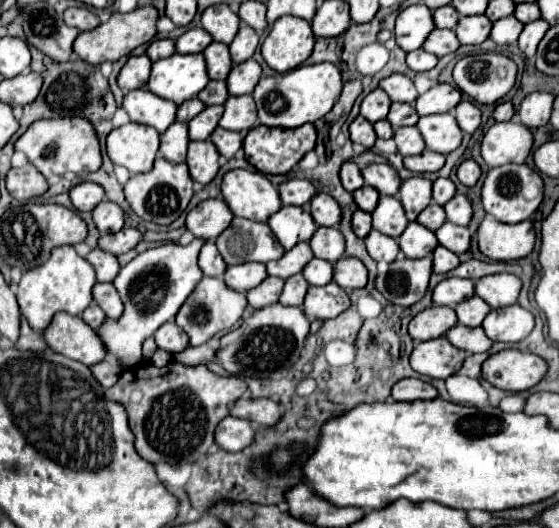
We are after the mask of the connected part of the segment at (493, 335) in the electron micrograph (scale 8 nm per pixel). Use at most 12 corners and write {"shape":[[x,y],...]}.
{"shape":[[519,304],[491,310],[483,320],[495,342],[531,334],[533,314]]}

